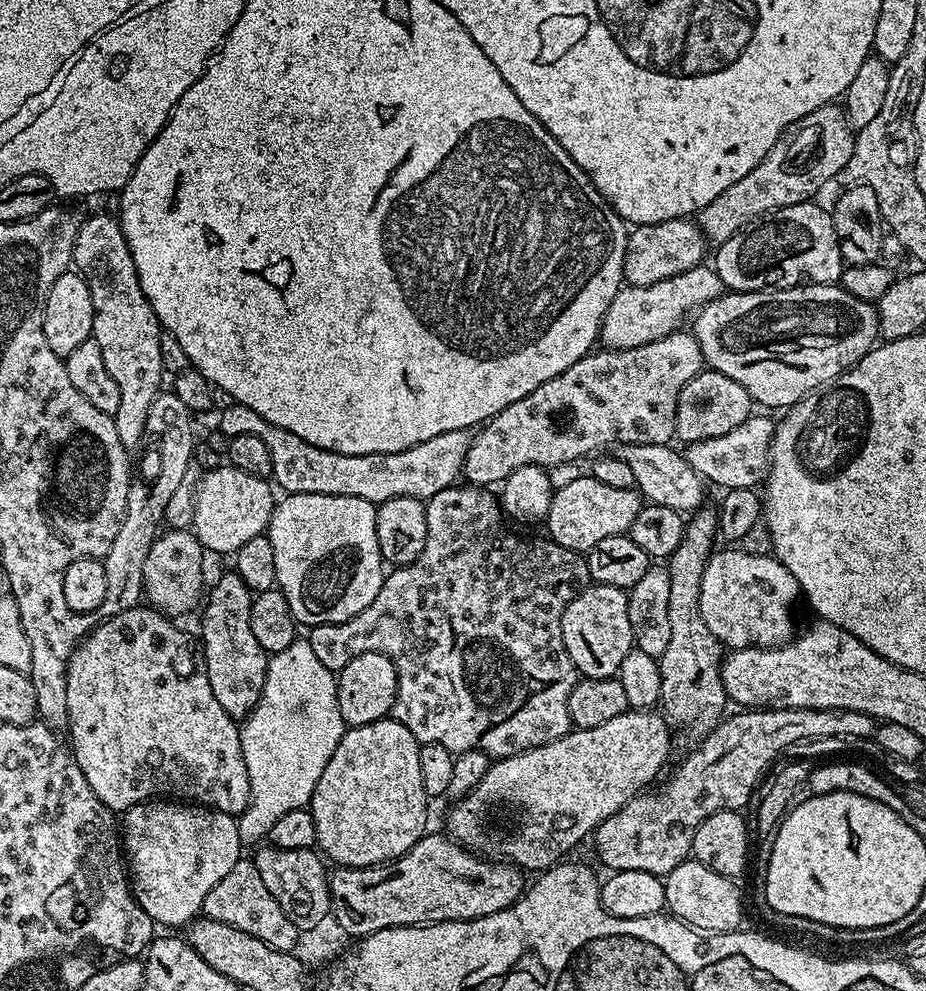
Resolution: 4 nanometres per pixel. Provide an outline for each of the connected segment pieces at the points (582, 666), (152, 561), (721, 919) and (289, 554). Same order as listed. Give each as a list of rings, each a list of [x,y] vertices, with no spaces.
[[[589,583],[576,595],[574,602],[566,606],[566,614],[562,614],[562,638],[566,642],[566,654],[570,654],[570,662],[574,662],[581,677],[597,680],[616,676],[623,659],[634,649],[627,591],[618,586]]]
[[[164,530],[157,535],[150,546],[149,556],[144,568],[143,595],[147,603],[156,611],[169,618],[184,616],[201,607],[202,597],[206,592],[204,584],[203,548],[196,537],[188,530]]]
[[[689,858],[674,866],[667,876],[663,877],[664,882],[664,903],[667,911],[675,916],[677,920],[684,921],[690,927],[702,932],[734,932],[741,927],[740,919],[744,916],[744,900],[740,897],[740,888],[735,879],[731,876],[723,876],[710,866],[702,866],[695,858]]]
[[[334,494],[285,495],[272,510],[266,535],[274,546],[276,587],[301,625],[341,624],[366,610],[386,575],[376,529],[377,505]]]

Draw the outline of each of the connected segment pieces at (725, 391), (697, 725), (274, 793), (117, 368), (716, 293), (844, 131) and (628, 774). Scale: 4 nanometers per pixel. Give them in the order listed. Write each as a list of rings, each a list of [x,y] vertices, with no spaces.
[[[702,370],[678,394],[678,410],[676,411],[677,441],[684,440],[685,445],[702,442],[706,438],[718,438],[718,434],[726,434],[734,430],[734,426],[742,426],[746,418],[753,415],[754,402],[734,378],[726,378],[726,374],[718,374],[711,370]]]
[[[708,506],[701,507],[687,517],[682,542],[678,546],[678,550],[674,550],[674,554],[667,557],[666,560],[666,567],[670,574],[670,642],[666,645],[666,654],[662,654],[658,658],[661,672],[662,712],[673,725],[676,723],[678,727],[685,728],[690,735],[696,736],[695,738],[707,736],[720,723],[725,715],[724,704],[729,703],[728,695],[724,693],[724,683],[720,673],[720,665],[726,652],[720,640],[714,638],[710,626],[706,626],[700,605],[702,574],[706,570],[706,562],[712,557],[714,551],[712,543],[715,540],[718,540],[717,513],[713,509],[711,512]]]
[[[298,638],[286,650],[275,653],[268,661],[260,701],[240,728],[242,758],[250,778],[248,809],[238,817],[241,845],[259,845],[282,814],[311,805],[314,786],[318,786],[318,778],[345,731],[338,710],[336,676],[322,666],[310,642]]]
[[[115,215],[92,216],[88,221],[85,219],[81,223],[74,242],[71,267],[83,280],[88,281],[90,302],[94,302],[92,339],[96,340],[98,347],[102,349],[102,359],[106,361],[106,370],[110,370],[110,378],[118,382],[118,390],[122,394],[118,414],[114,418],[118,438],[122,438],[124,448],[135,450],[140,440],[142,444],[145,439],[146,414],[150,414],[150,406],[154,398],[162,391],[160,383],[166,379],[166,373],[162,366],[162,346],[160,345],[162,329],[146,294],[142,294],[138,282],[138,270],[134,270],[134,258],[130,254],[130,246],[126,246],[122,226]]]
[[[697,266],[682,274],[674,274],[674,278],[666,278],[662,282],[654,282],[654,286],[624,286],[618,294],[614,294],[614,302],[610,302],[610,310],[606,310],[604,321],[600,327],[599,343],[605,349],[633,348],[646,346],[650,342],[658,342],[681,327],[684,316],[693,313],[724,295],[726,289],[722,278],[718,278],[715,267]]]
[[[833,102],[806,114],[799,124],[781,136],[780,141],[746,174],[746,178],[738,178],[734,186],[729,186],[698,213],[700,231],[707,243],[719,246],[738,230],[742,230],[750,222],[767,212],[773,212],[786,206],[802,204],[813,199],[812,196],[827,180],[835,181],[840,171],[850,162],[850,154],[854,154],[856,132],[848,123],[848,113],[839,103]]]
[[[629,710],[611,722],[602,722],[602,726],[573,730],[549,744],[497,759],[489,763],[486,778],[453,803],[456,805],[448,816],[447,831],[451,839],[464,845],[469,852],[539,874],[561,863],[579,840],[587,836],[589,839],[603,820],[622,810],[626,802],[651,785],[648,783],[663,770],[668,760],[667,727],[659,711]]]

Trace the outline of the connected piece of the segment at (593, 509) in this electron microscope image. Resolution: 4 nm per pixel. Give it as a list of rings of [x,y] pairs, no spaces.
[[[584,474],[553,491],[546,517],[547,535],[558,546],[566,546],[566,550],[586,554],[598,546],[602,538],[625,535],[634,518],[638,518],[641,507],[642,497],[636,488],[617,490],[614,486],[598,482],[591,474]]]

